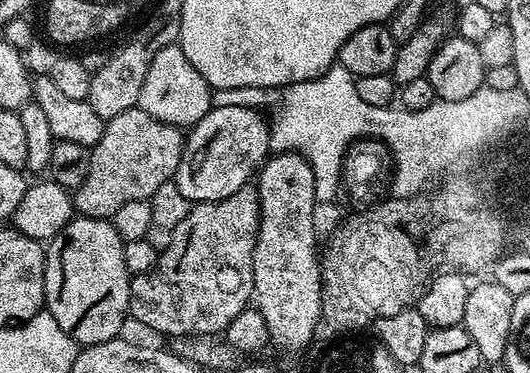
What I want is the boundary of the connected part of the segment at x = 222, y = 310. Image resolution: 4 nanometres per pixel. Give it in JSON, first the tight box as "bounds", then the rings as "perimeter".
{"bounds":[130,186,260,338],"perimeter":[[[252,186],[234,190],[230,198],[189,207],[170,246],[157,255],[156,265],[146,274],[131,277],[130,316],[152,326],[164,338],[212,338],[223,333],[253,303],[252,263],[259,225],[260,195]]]}

